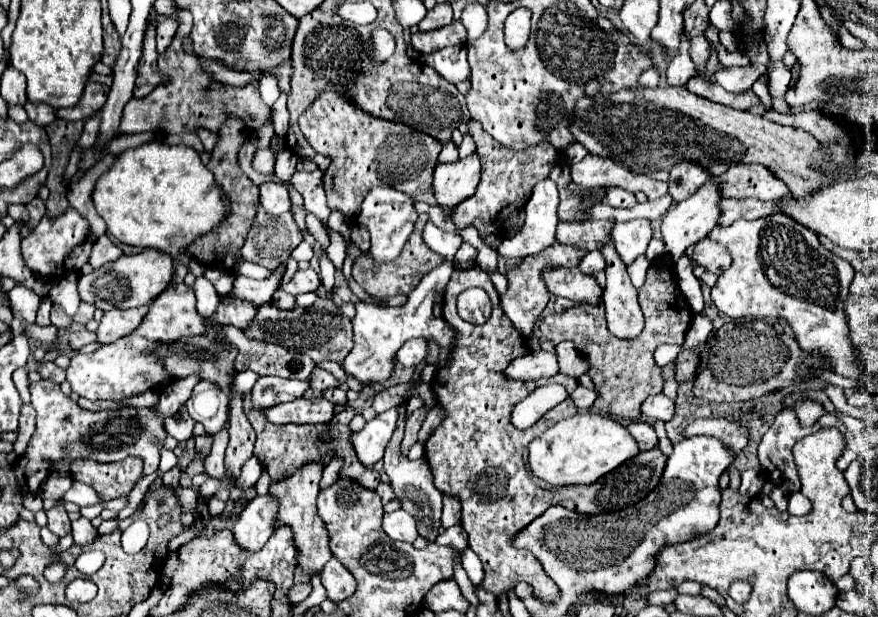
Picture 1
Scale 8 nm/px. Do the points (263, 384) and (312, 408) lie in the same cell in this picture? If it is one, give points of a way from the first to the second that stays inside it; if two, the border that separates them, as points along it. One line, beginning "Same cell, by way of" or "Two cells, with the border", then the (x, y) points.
Two cells, with the border (265, 410), (269, 410), (270, 407), (278, 406), (280, 403), (295, 401), (296, 399), (303, 397)

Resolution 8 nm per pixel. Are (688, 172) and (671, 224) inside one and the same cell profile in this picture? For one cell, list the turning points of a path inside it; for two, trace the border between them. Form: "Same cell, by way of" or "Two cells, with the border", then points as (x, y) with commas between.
Two cells, with the border (674, 203), (689, 199), (698, 189), (702, 188), (702, 185), (706, 184), (706, 181), (711, 180)

